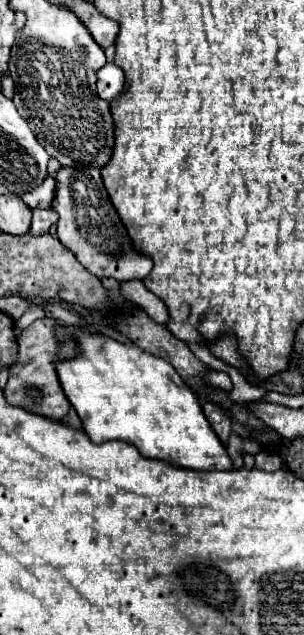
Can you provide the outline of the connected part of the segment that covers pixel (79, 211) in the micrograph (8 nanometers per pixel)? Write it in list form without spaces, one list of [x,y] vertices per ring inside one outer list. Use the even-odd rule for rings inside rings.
[[[60,168],[54,174],[58,186],[52,208],[58,212],[58,240],[72,250],[72,254],[84,264],[84,268],[96,278],[116,278],[120,282],[144,280],[152,270],[152,258],[138,252],[128,238],[128,232],[118,218],[98,168]]]

